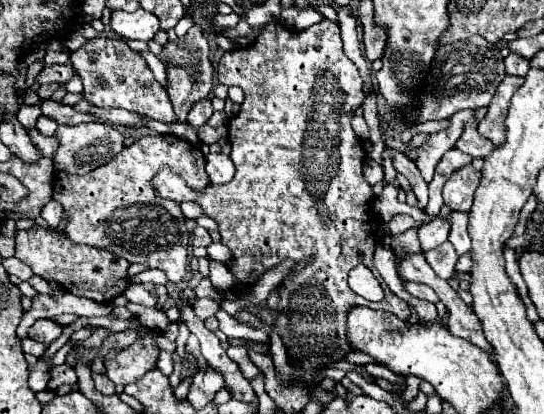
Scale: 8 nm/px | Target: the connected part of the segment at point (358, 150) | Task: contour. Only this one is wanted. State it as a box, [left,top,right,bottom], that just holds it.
[154,19,410,369]

